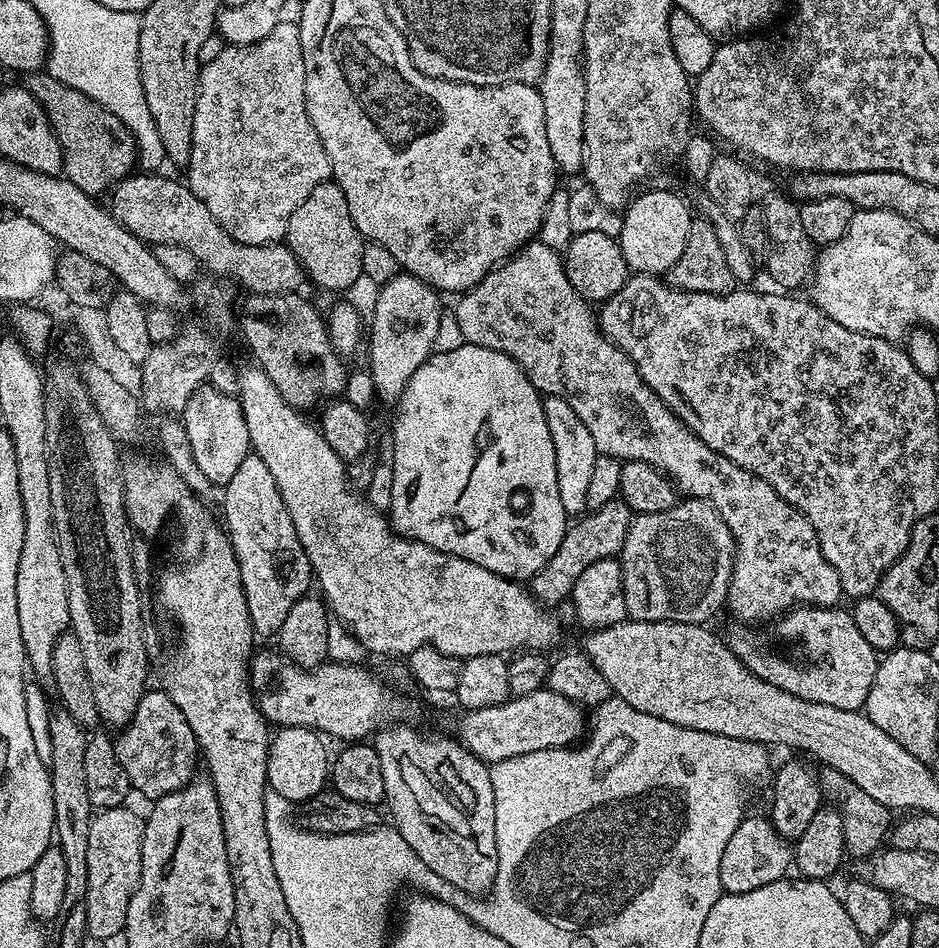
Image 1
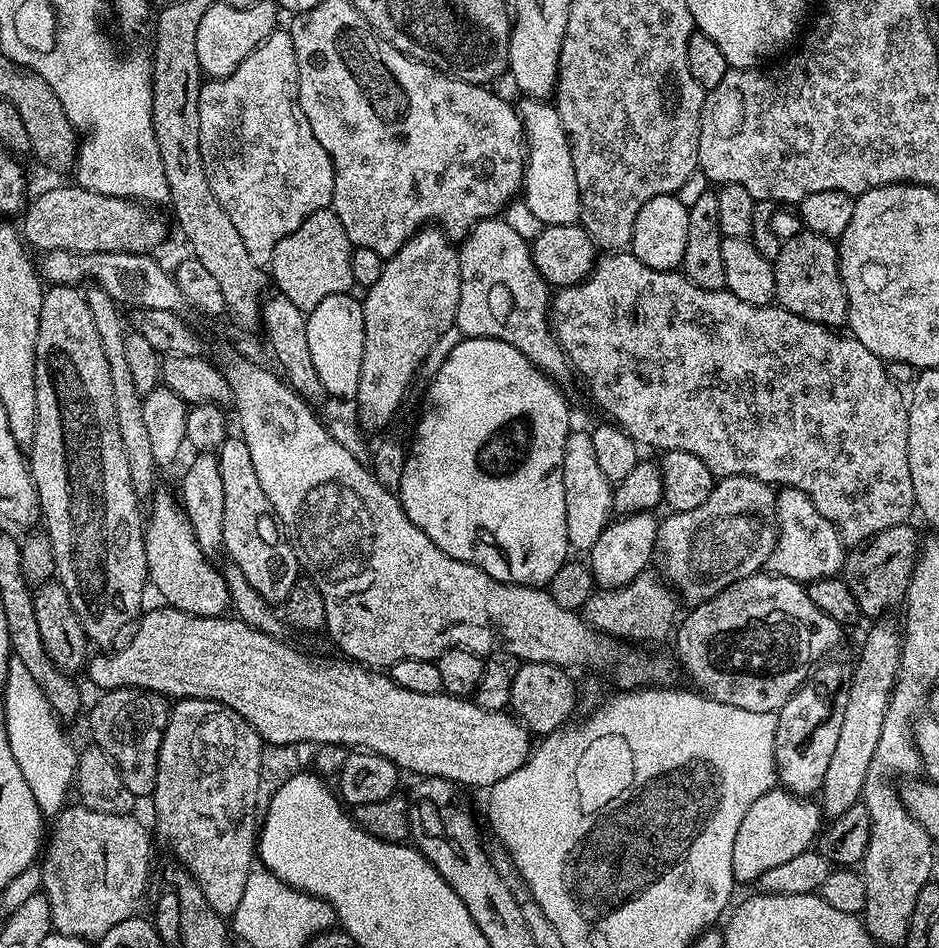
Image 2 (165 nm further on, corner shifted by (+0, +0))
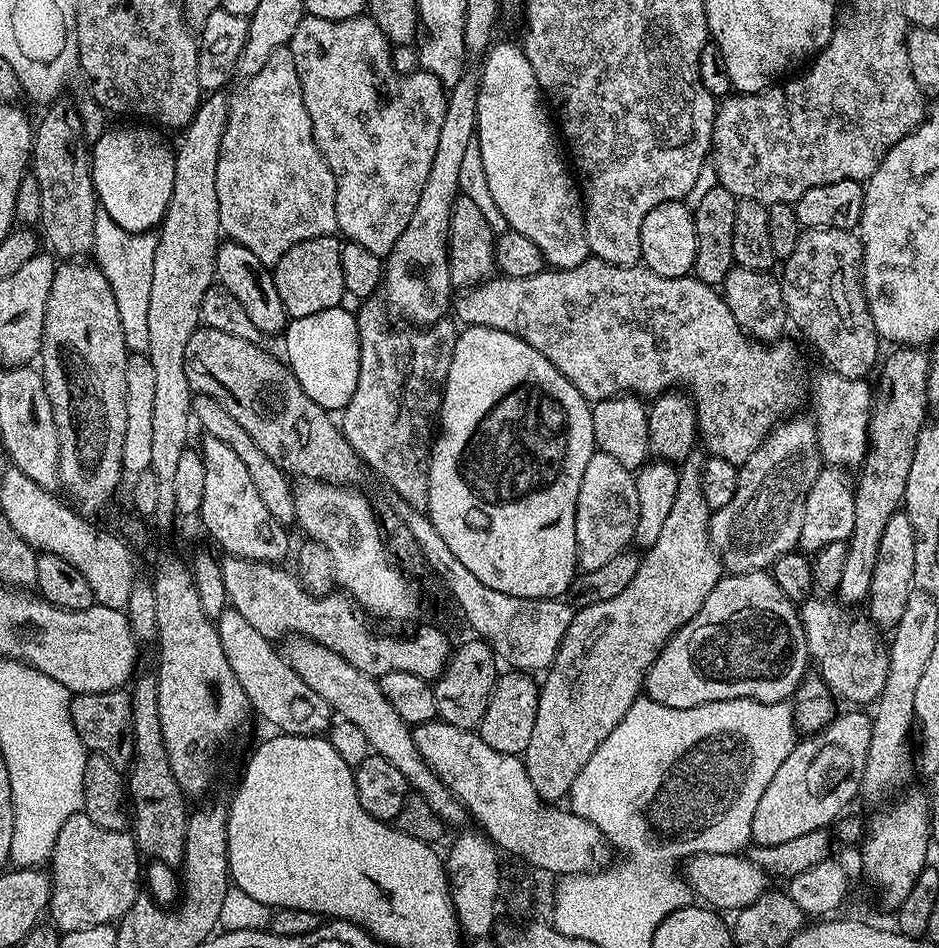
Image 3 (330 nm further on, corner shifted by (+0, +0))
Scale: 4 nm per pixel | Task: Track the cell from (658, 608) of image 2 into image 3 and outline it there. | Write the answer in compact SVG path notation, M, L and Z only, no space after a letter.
M693 454L683 461L679 469L678 494L674 494L674 503L670 515L666 517L658 538L643 553L638 574L634 574L630 586L606 602L573 611L572 621L558 646L554 662L543 673L539 685L538 714L534 718L534 731L530 733L530 743L522 754L530 786L545 802L560 802L572 791L574 782L586 766L586 762L602 746L602 742L626 718L630 706L641 699L646 688L650 666L666 646L666 642L690 618L702 610L710 590L720 581L722 565L720 555L710 542L708 517L710 509L702 494L702 470L705 457Z

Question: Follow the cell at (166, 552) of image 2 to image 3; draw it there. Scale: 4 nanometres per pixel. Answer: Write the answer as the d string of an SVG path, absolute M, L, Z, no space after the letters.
M225 607L223 614L218 617L218 638L222 642L222 650L226 654L226 662L230 662L230 670L234 670L234 678L238 678L238 682L242 682L242 690L246 694L251 711L256 712L268 724L273 724L277 733L286 736L311 736L320 738L325 735L334 723L334 713L332 708L326 702L326 698L322 698L322 694L310 690L310 686L306 686L306 682L302 682L302 678L298 678L298 674L288 665L287 659L283 655L280 656L275 652L273 641L268 640L262 634L258 634L258 630L254 630L254 626L250 626L250 622L246 622L246 618L242 618L242 614L238 614L235 608Z

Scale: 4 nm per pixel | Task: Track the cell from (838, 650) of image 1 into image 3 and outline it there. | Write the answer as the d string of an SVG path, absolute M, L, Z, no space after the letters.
M771 571L734 572L721 575L702 610L668 639L648 671L646 696L671 708L723 700L787 701L809 668L797 605L778 590Z

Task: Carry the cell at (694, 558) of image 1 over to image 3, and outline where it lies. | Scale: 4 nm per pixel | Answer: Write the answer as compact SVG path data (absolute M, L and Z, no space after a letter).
M795 416L777 424L762 442L762 446L758 446L758 450L754 450L754 454L750 454L750 458L739 465L734 498L730 498L726 506L715 509L708 517L710 542L720 555L725 573L763 572L771 569L774 561L782 554L797 551L802 534L802 514L806 514L806 494L820 476L822 457L816 437L815 419Z

